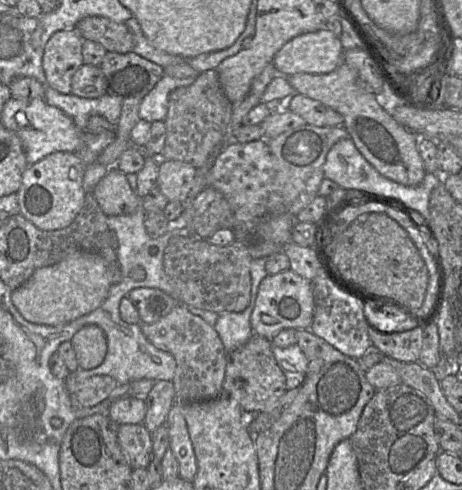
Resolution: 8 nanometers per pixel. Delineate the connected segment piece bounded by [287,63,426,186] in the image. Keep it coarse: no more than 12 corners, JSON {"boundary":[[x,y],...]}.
{"boundary":[[346,63],[297,73],[295,92],[343,116],[381,175],[417,186],[420,137],[397,123],[382,93]]}

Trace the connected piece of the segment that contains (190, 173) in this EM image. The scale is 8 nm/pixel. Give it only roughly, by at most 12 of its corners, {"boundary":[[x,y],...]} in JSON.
{"boundary":[[160,160],[157,187],[185,203],[196,184],[189,163]]}

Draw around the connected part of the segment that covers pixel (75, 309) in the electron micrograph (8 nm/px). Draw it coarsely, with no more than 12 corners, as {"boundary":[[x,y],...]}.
{"boundary":[[78,251],[37,269],[11,300],[59,326],[100,307],[110,273]]}

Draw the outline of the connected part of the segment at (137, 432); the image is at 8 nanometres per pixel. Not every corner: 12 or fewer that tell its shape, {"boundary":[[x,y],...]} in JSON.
{"boundary":[[143,424],[119,425],[117,440],[132,469],[147,469],[151,433]]}

